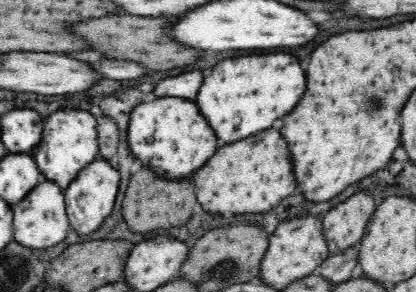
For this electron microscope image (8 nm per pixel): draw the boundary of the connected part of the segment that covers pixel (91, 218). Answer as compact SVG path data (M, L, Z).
M100 155L80 170L64 189L65 208L71 229L82 233L82 235L96 231L113 211L112 207L114 207L114 201L117 198L120 182L119 170Z

